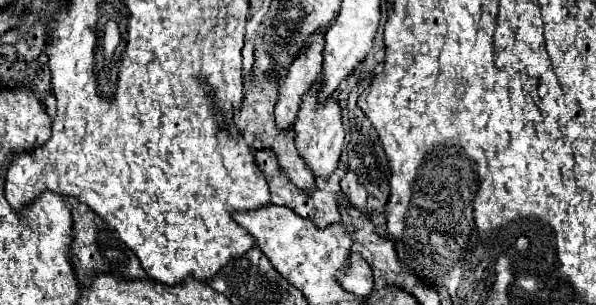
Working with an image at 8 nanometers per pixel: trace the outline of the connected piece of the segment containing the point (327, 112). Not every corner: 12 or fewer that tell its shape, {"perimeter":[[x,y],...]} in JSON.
{"perimeter":[[318,82],[294,122],[296,148],[328,178],[342,154],[338,100],[318,100]]}

